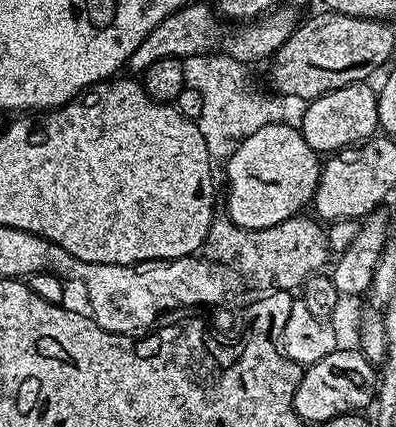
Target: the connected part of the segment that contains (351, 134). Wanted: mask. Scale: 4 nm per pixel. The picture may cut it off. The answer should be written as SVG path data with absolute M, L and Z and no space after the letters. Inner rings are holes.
M355 81L353 85L323 93L303 106L304 114L298 120L298 128L317 155L331 155L341 149L355 147L380 129L377 90L370 86L363 81Z

